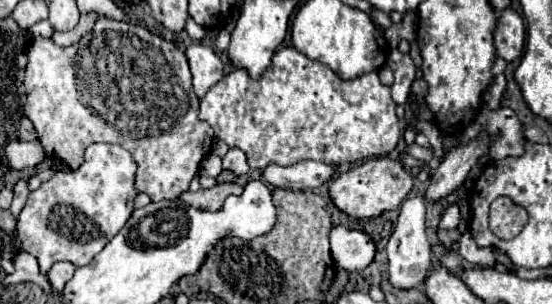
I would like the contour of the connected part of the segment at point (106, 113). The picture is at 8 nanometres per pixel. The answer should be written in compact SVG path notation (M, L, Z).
M100 17L90 33L70 47L60 47L52 39L36 37L26 51L26 105L24 115L34 123L38 141L48 157L66 161L72 169L84 163L88 145L94 143L118 143L126 147L138 169L134 187L138 193L146 193L152 201L178 199L188 191L190 181L198 175L202 159L210 153L214 131L198 117L200 99L192 87L192 75L188 59L174 47L142 25L112 21Z

